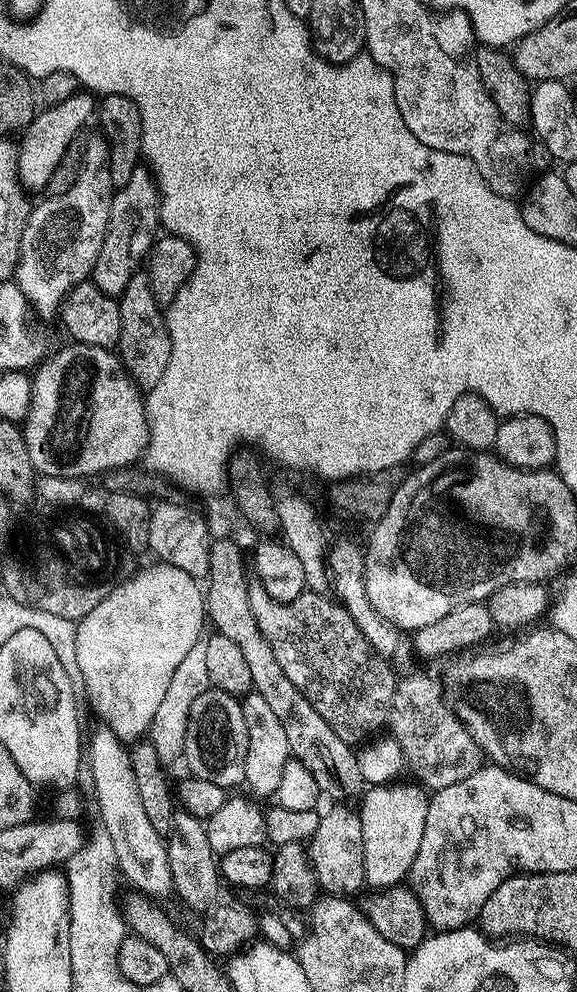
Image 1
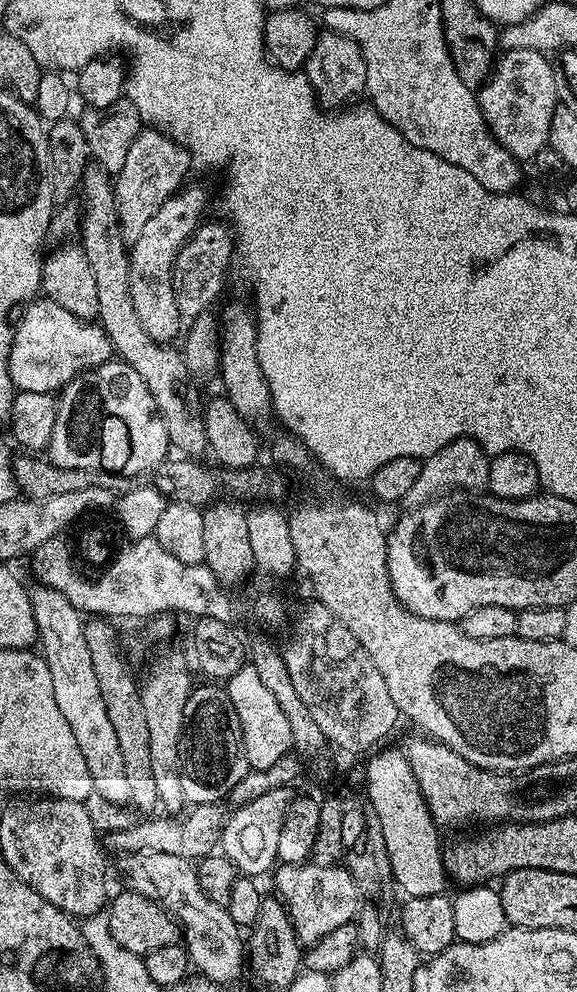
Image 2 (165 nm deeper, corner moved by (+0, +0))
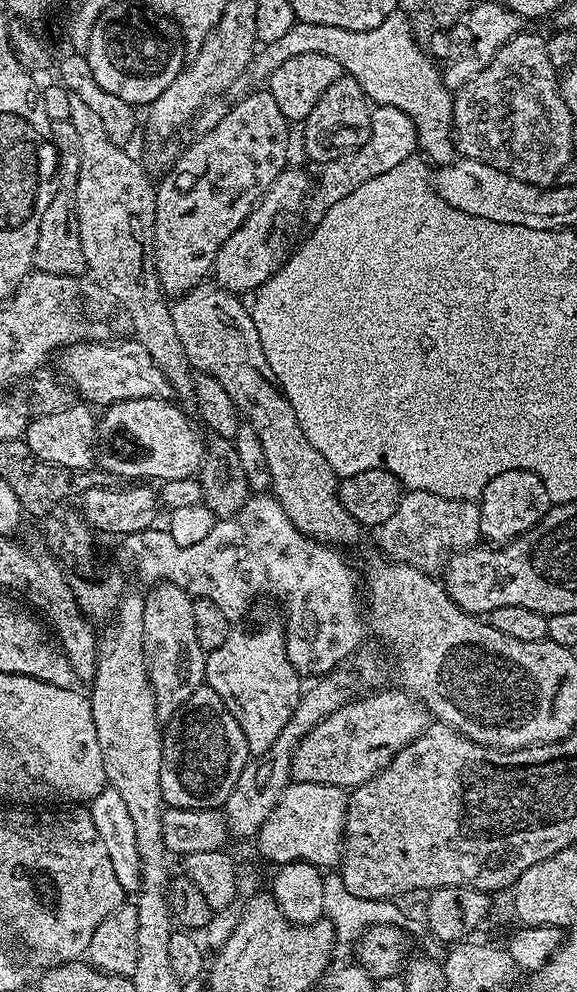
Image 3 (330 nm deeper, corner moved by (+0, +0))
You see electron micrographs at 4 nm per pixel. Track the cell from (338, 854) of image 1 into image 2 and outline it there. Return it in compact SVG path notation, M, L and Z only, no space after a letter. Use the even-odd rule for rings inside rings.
M311 862L280 864L275 869L275 876L275 895L288 912L301 945L317 944L323 936L338 930L338 926L346 926L355 921L357 909L362 904L362 893L347 867L339 863L330 866L318 866Z

